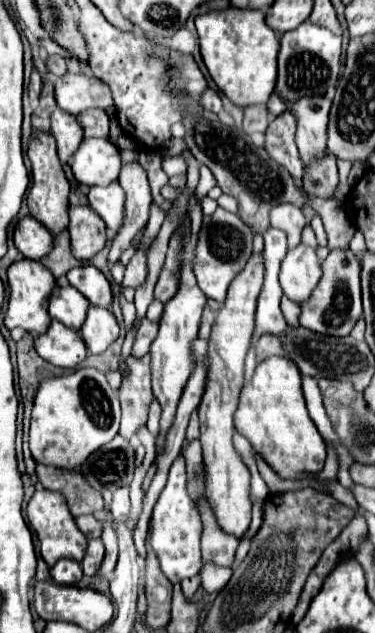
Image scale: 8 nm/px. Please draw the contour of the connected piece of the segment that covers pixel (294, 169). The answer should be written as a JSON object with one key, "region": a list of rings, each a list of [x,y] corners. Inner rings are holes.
{"region":[[[286,110],[284,114],[276,116],[270,122],[266,130],[266,150],[274,162],[280,162],[296,180],[300,180],[304,174],[304,162],[298,154],[294,132],[296,132],[296,120]]]}

